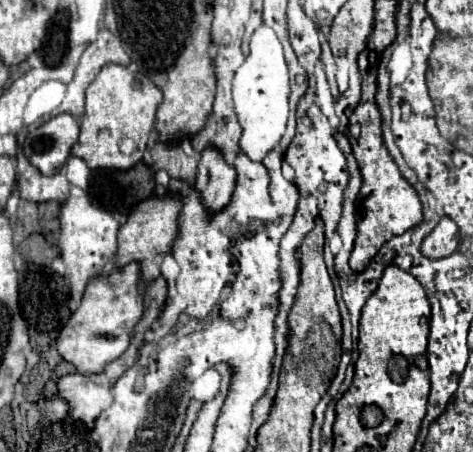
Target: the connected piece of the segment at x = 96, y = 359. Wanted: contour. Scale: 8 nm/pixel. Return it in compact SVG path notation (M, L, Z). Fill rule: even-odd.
M131 262L125 268L111 270L109 274L103 274L101 278L95 278L87 284L81 306L73 312L73 316L57 338L57 352L63 360L71 362L79 374L101 374L109 362L117 360L127 350L129 332L141 320L143 314L139 282L139 264Z

